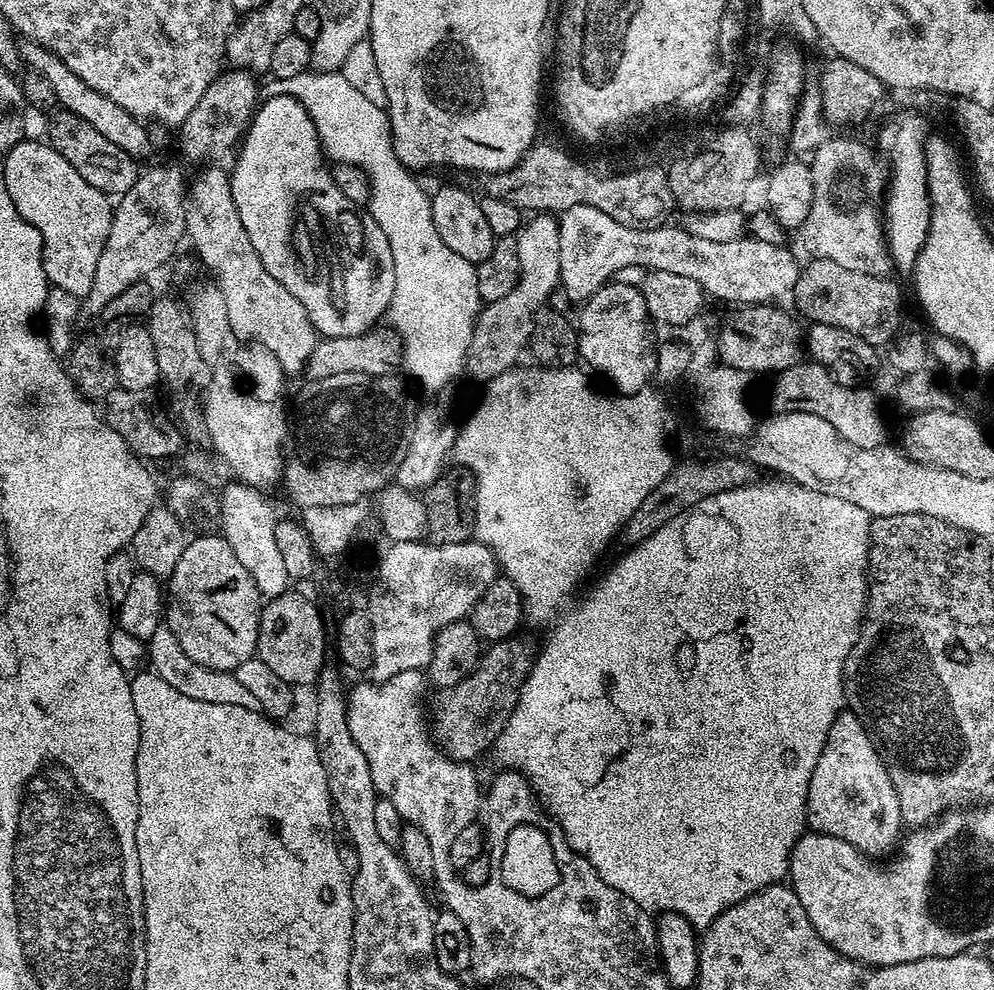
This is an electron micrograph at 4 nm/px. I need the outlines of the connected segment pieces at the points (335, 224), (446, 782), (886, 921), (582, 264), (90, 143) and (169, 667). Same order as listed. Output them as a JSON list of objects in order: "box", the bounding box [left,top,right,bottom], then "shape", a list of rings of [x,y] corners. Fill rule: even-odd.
[{"box":[230,95,394,338],"shape":[[[269,95],[269,100],[259,105],[253,113],[251,123],[238,144],[235,153],[236,165],[230,168],[230,190],[234,198],[234,206],[238,210],[238,218],[242,226],[246,228],[246,235],[250,238],[250,246],[254,246],[255,253],[262,260],[262,266],[270,270],[273,278],[278,278],[282,286],[306,310],[310,322],[316,327],[321,337],[333,336],[334,338],[350,338],[351,336],[364,336],[370,329],[377,327],[385,319],[390,298],[394,294],[394,254],[390,254],[390,242],[386,242],[386,234],[382,234],[382,226],[374,222],[363,207],[357,206],[342,194],[342,190],[336,185],[336,178],[329,161],[326,159],[324,149],[320,147],[318,130],[314,130],[314,122],[302,102],[298,102],[293,96]]]},{"box":[347,670,482,894],"shape":[[[402,670],[402,674],[394,674],[394,678],[389,680],[367,683],[356,684],[353,688],[351,686],[347,693],[350,737],[364,751],[377,797],[389,800],[398,814],[402,814],[405,825],[418,829],[430,842],[434,861],[432,880],[440,894],[447,893],[455,885],[452,883],[458,880],[457,869],[450,862],[450,846],[454,843],[454,837],[477,819],[476,811],[479,813],[482,808],[482,784],[480,788],[471,763],[452,760],[436,747],[436,741],[430,735],[425,705],[424,708],[420,705],[420,699],[424,696],[424,684],[426,688],[423,671]]]},{"box":[787,820,964,969],"shape":[[[937,820],[909,831],[895,853],[896,864],[888,864],[883,868],[880,865],[883,863],[864,855],[850,846],[850,842],[808,830],[792,847],[787,879],[798,902],[802,902],[802,910],[806,910],[806,918],[810,918],[822,942],[838,950],[840,956],[856,961],[857,965],[872,964],[868,966],[877,969],[902,962],[918,962],[922,958],[959,956],[960,944],[964,944],[960,936],[948,936],[944,928],[936,928],[936,924],[928,924],[924,916],[916,916],[916,904],[924,904],[924,864],[932,864],[932,848],[936,848],[936,844],[944,840],[944,836],[952,836],[952,832],[956,832],[956,824],[952,824],[952,820],[948,820],[948,824]]]},{"box":[559,205,800,306],"shape":[[[580,205],[564,213],[565,221],[559,223],[559,276],[561,289],[568,299],[585,303],[590,296],[595,297],[603,283],[613,279],[616,271],[626,266],[644,267],[648,272],[677,274],[695,280],[712,299],[734,302],[736,306],[771,303],[778,298],[787,297],[797,284],[800,262],[788,250],[789,247],[768,244],[751,236],[743,236],[730,242],[713,242],[708,238],[698,238],[682,226],[624,226],[612,220],[610,216],[592,206]]]},{"box":[47,110,142,198],"shape":[[[56,110],[51,113],[50,119],[52,121],[48,124],[47,143],[58,154],[62,154],[62,158],[66,158],[66,162],[70,162],[70,166],[74,166],[74,170],[78,170],[78,174],[82,174],[82,178],[90,182],[90,186],[102,190],[112,198],[121,197],[134,186],[135,180],[142,173],[141,166],[136,165],[139,164],[137,157],[110,142],[110,138],[98,134],[98,130],[94,130],[94,126],[78,114]]]},{"box":[146,622,260,711],"shape":[[[164,622],[160,623],[158,630],[154,630],[154,634],[146,642],[146,648],[148,660],[152,663],[149,664],[151,671],[157,672],[162,682],[174,686],[178,694],[186,694],[186,698],[195,698],[198,702],[214,702],[214,706],[242,706],[242,710],[260,711],[254,694],[250,694],[247,686],[242,686],[242,682],[238,682],[235,671],[214,670],[194,662],[182,650],[181,643]]]}]

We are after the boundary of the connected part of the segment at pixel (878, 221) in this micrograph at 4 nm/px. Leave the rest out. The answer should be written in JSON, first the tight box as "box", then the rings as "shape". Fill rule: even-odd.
{"box":[802,136,894,275],"shape":[[[835,136],[825,140],[810,156],[814,202],[802,229],[804,248],[813,259],[830,258],[832,262],[838,262],[838,266],[846,266],[846,270],[858,270],[858,274],[889,275],[894,265],[887,247],[882,213],[882,203],[889,187],[889,169],[885,161],[875,151],[872,153],[862,141]]]}

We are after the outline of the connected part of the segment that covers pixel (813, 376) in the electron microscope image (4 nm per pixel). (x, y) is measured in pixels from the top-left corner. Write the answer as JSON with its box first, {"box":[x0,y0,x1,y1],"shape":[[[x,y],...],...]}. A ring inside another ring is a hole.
{"box":[772,362,885,448],"shape":[[[811,362],[795,364],[785,372],[779,373],[775,380],[776,385],[772,388],[773,409],[782,412],[813,412],[818,414],[818,418],[826,418],[826,422],[830,422],[830,426],[834,426],[834,430],[838,430],[838,434],[842,434],[842,438],[846,438],[846,442],[854,442],[854,446],[878,448],[885,443],[884,420],[880,417],[880,404],[876,401],[875,394],[868,392],[867,387],[847,388],[842,386],[838,382],[834,382],[834,378],[830,378],[830,374],[826,374],[826,370],[821,364]]]}

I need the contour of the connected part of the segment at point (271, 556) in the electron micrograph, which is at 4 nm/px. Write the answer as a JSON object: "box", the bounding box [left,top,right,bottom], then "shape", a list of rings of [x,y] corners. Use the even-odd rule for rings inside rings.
{"box":[218,482,290,598],"shape":[[[243,482],[228,484],[218,496],[218,517],[220,516],[218,532],[230,544],[235,557],[246,566],[246,571],[257,584],[261,597],[271,598],[289,591],[290,581],[274,539],[274,526],[278,516],[277,513],[272,513],[272,508],[264,496],[267,495],[251,484]]]}

